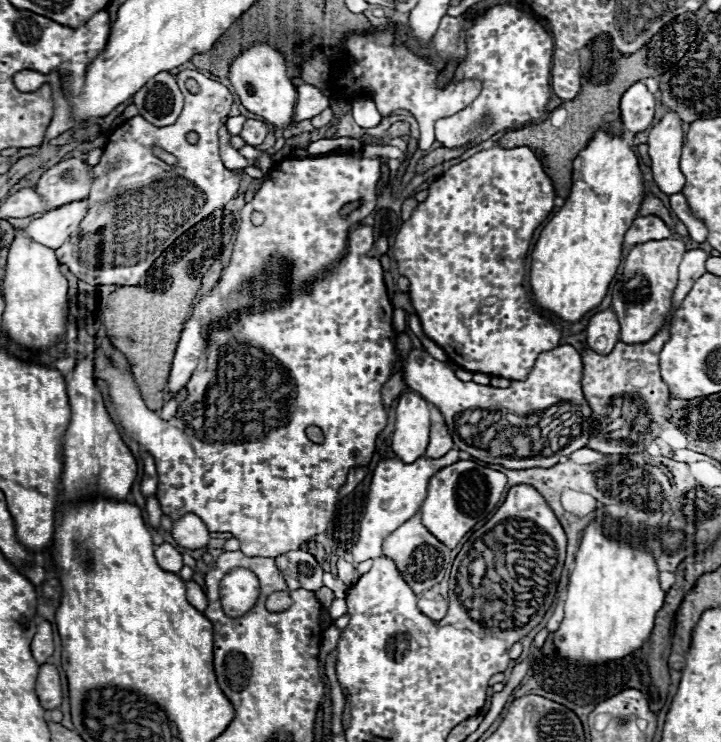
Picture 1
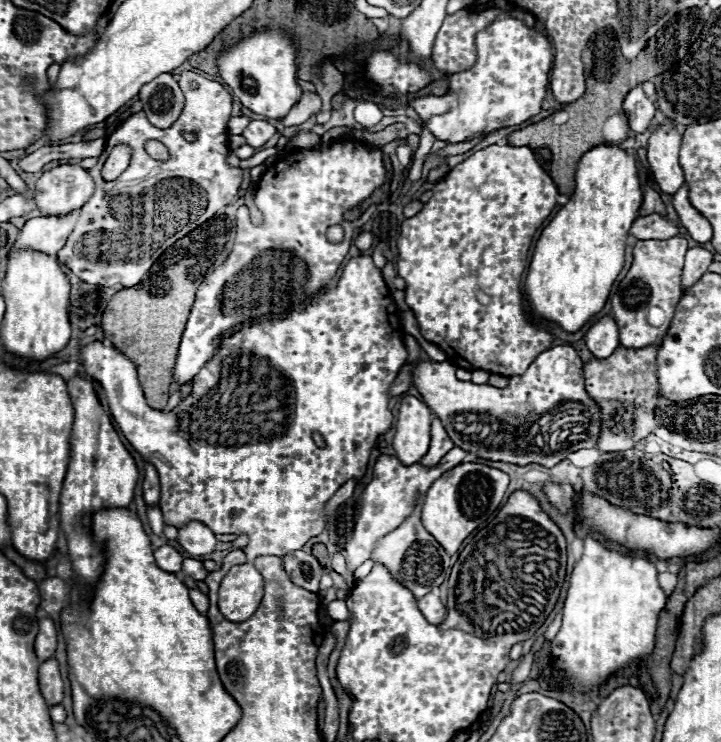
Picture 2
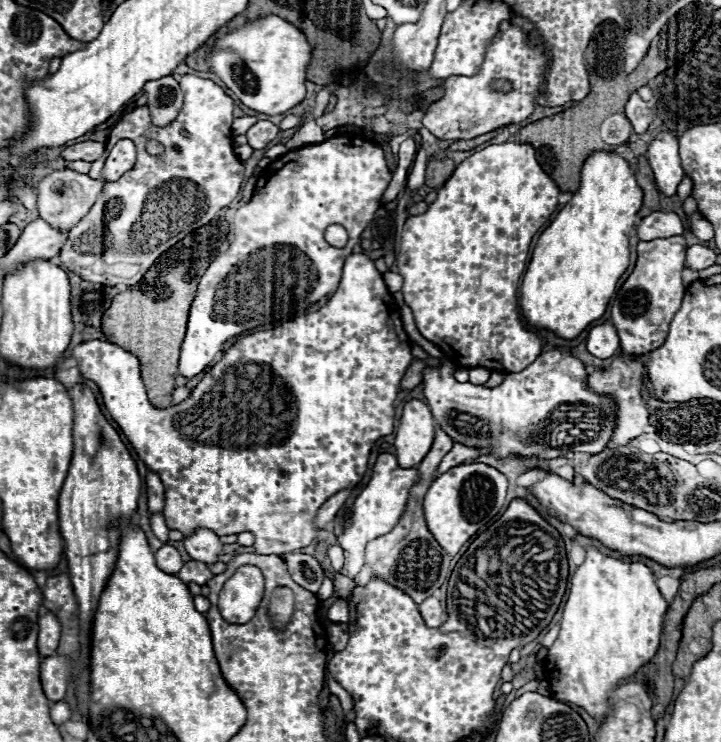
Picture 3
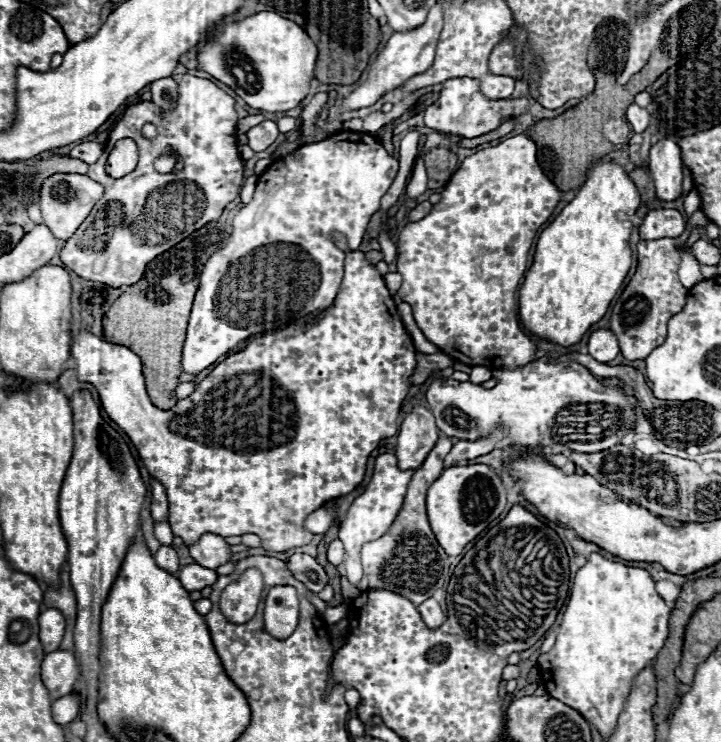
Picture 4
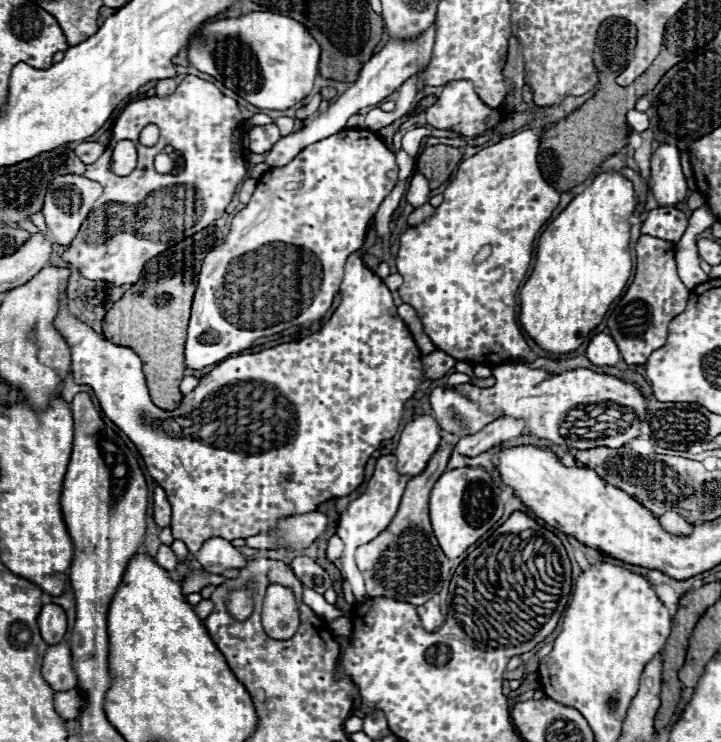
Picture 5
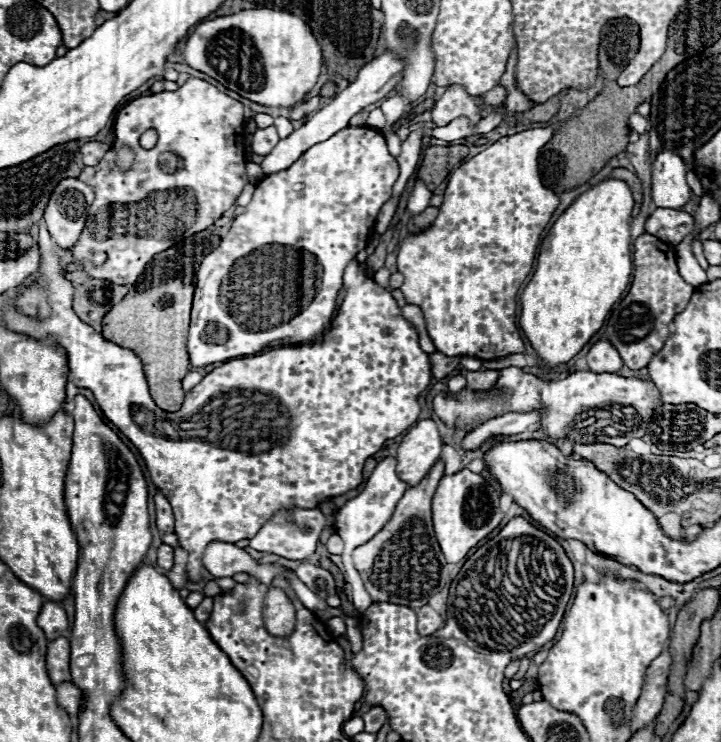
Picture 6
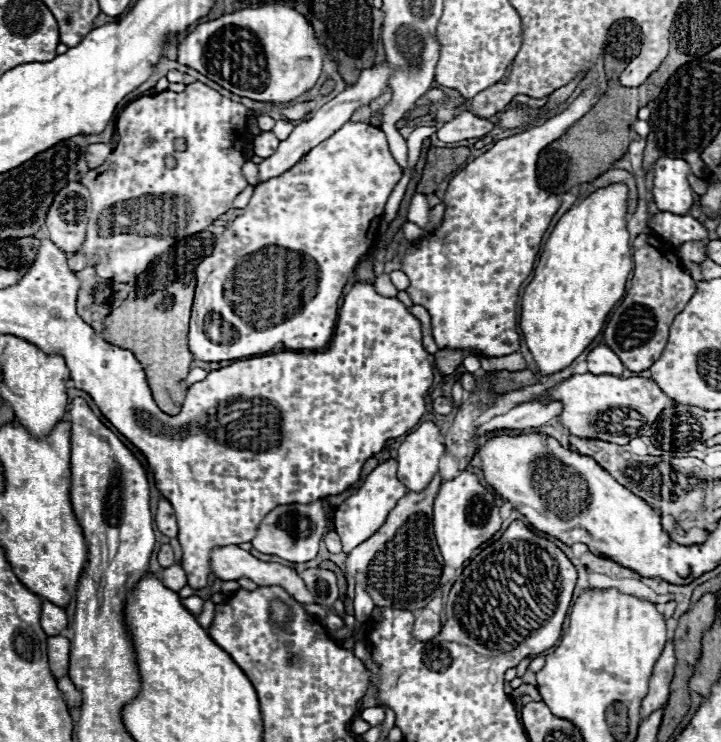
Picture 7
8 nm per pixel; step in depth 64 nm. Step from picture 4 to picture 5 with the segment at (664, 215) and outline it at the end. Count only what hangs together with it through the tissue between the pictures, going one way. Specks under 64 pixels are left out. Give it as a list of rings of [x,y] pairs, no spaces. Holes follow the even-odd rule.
[[[656,208],[650,210],[648,218],[642,224],[642,234],[662,238],[668,242],[678,242],[688,228],[688,218],[676,208]]]

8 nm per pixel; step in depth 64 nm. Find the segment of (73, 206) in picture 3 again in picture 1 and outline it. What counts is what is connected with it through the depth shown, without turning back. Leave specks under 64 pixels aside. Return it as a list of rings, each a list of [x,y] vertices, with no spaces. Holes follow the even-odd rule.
[[[70,158],[46,170],[36,184],[36,192],[44,198],[48,210],[56,210],[68,202],[80,202],[88,198],[90,186],[92,168],[80,158]]]

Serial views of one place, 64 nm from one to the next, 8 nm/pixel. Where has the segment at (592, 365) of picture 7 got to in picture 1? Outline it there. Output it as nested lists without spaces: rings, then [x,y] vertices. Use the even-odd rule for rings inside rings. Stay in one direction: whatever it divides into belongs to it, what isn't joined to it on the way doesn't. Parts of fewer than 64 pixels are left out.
[[[604,310],[590,318],[586,328],[586,342],[596,354],[606,356],[616,346],[618,334],[620,334],[620,324],[616,320],[616,314],[612,310]]]

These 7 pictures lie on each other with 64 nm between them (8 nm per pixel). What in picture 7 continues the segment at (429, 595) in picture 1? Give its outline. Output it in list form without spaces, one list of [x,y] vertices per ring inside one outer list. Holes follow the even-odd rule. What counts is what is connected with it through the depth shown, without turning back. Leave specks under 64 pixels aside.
[[[424,608],[424,610],[416,616],[412,634],[414,634],[414,638],[416,638],[418,642],[428,642],[428,640],[432,640],[432,638],[440,632],[440,628],[442,628],[440,616],[434,614],[432,610]]]

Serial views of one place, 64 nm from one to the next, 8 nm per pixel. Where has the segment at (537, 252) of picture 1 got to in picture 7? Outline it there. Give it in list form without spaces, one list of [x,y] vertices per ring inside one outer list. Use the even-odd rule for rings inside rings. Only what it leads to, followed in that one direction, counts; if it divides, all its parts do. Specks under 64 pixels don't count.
[[[624,184],[598,188],[558,220],[556,228],[552,230],[544,246],[544,252],[540,254],[534,278],[526,286],[522,296],[520,330],[542,376],[550,376],[568,368],[600,334],[606,316],[626,292],[626,280],[632,270],[630,238],[624,220],[626,202],[628,202],[628,188]]]

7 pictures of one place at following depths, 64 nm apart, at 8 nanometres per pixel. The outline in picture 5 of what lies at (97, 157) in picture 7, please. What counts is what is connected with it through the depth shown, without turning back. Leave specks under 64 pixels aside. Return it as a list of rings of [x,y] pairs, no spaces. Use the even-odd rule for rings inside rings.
[[[82,142],[78,148],[76,148],[76,154],[80,156],[80,160],[84,164],[94,164],[102,154],[104,154],[106,146],[100,144],[100,142]],[[80,150],[80,152],[78,152]]]

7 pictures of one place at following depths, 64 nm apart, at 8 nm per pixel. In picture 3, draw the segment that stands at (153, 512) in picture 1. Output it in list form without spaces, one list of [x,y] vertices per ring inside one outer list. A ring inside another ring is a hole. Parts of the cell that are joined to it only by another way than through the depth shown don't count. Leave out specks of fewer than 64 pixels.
[[[152,516],[150,518],[150,524],[152,524],[152,532],[154,532],[154,536],[158,538],[158,540],[162,540],[162,542],[168,542],[168,526],[166,526],[166,522],[164,522],[164,516]]]

